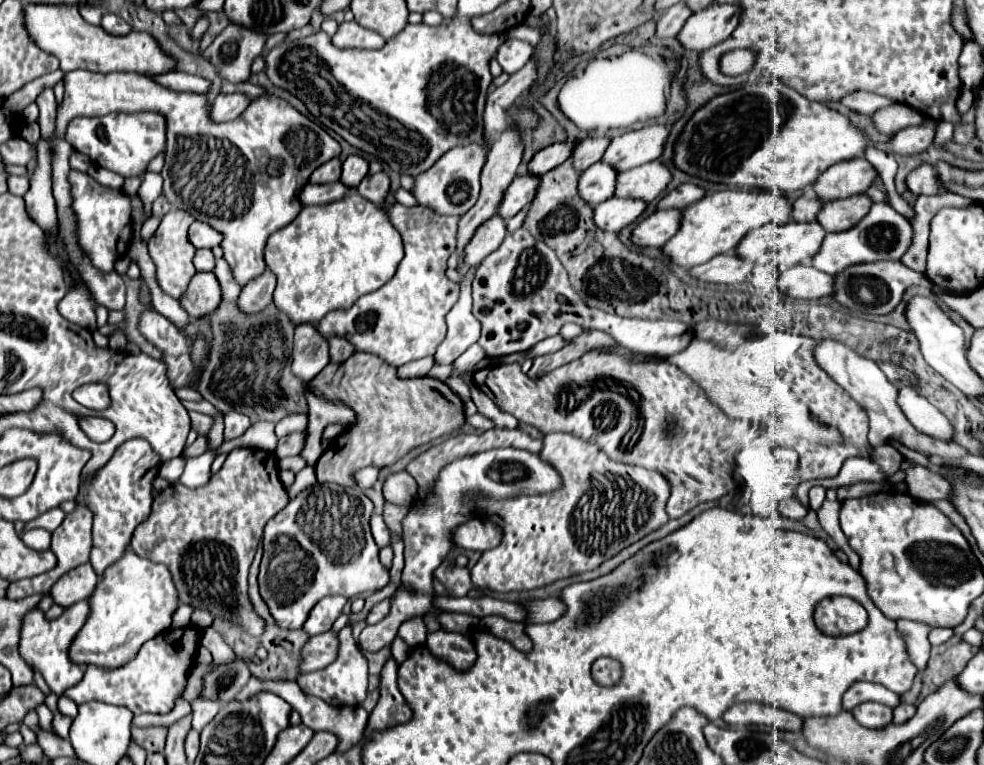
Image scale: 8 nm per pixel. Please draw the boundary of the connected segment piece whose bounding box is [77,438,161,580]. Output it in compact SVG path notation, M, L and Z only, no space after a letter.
M135 438L119 446L119 450L105 466L101 466L101 470L97 470L89 480L81 482L77 504L87 506L93 512L91 566L99 580L109 566L121 560L131 542L133 530L149 516L153 502L153 480L159 472L159 464L161 458L150 444L142 438Z

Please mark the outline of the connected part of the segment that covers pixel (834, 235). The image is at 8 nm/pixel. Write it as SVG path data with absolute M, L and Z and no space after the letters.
M887 202L873 204L871 212L851 230L845 232L831 232L825 236L821 250L813 256L811 264L827 272L831 276L839 274L841 270L857 264L857 262L879 262L879 260L901 260L905 250L909 250L909 242L913 242L913 226L907 218L897 214Z

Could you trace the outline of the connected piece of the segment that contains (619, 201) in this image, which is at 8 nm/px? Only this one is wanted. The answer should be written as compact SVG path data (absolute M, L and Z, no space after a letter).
M609 198L595 206L595 224L607 232L621 232L633 224L647 208L647 202L637 198Z

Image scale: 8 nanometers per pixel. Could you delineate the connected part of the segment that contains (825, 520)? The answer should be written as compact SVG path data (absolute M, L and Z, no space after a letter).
M825 500L825 502L821 504L821 508L817 510L817 516L819 516L819 522L821 522L821 526L825 528L825 532L827 532L829 536L833 536L835 542L837 542L837 546L849 556L849 564L851 564L855 570L859 570L859 556L853 552L853 548L851 548L849 542L847 542L847 536L843 534L841 526L839 526L839 510L841 510L841 502L839 502L839 500L835 500L835 502Z

